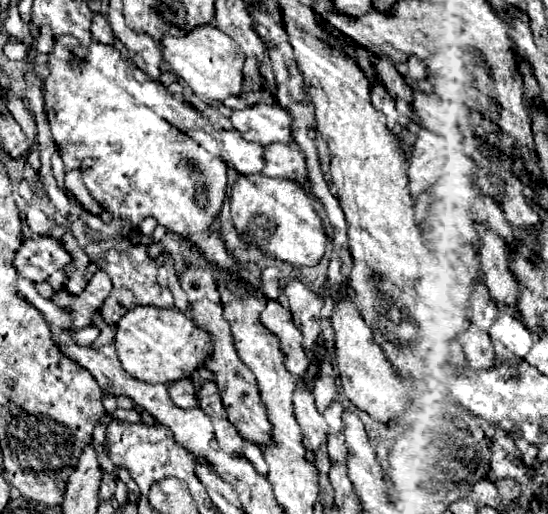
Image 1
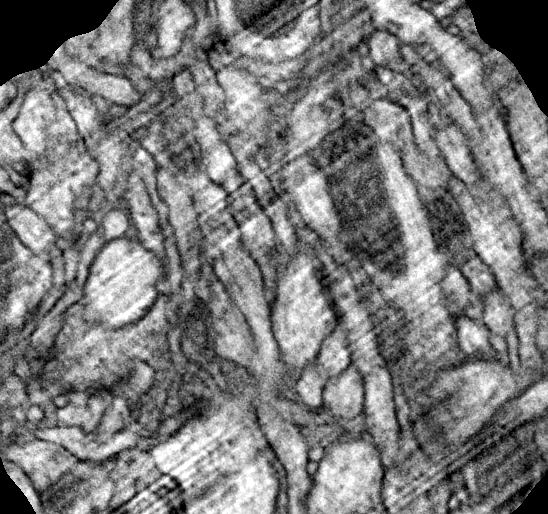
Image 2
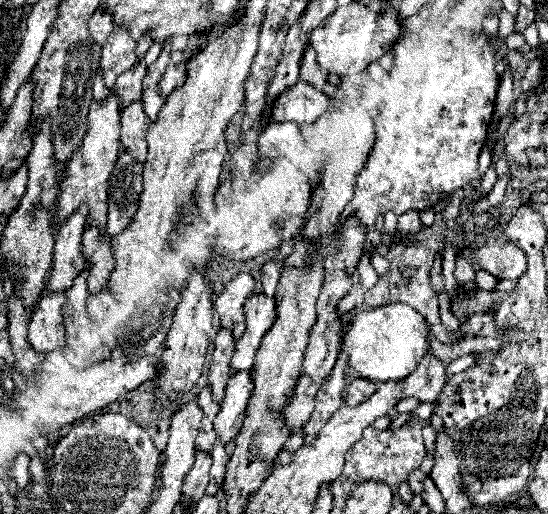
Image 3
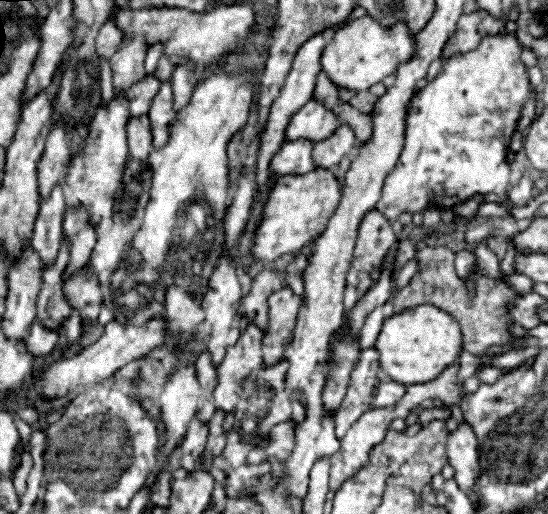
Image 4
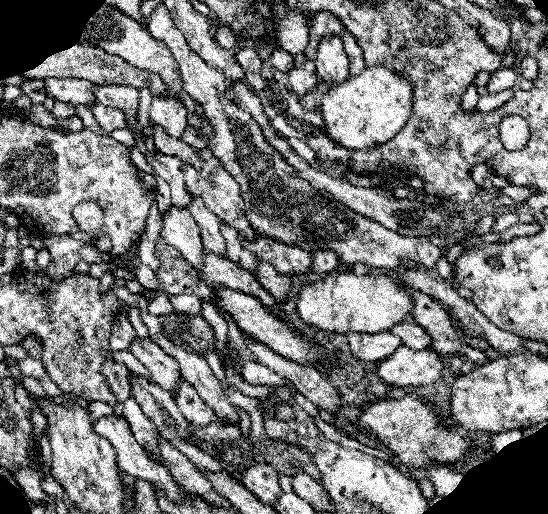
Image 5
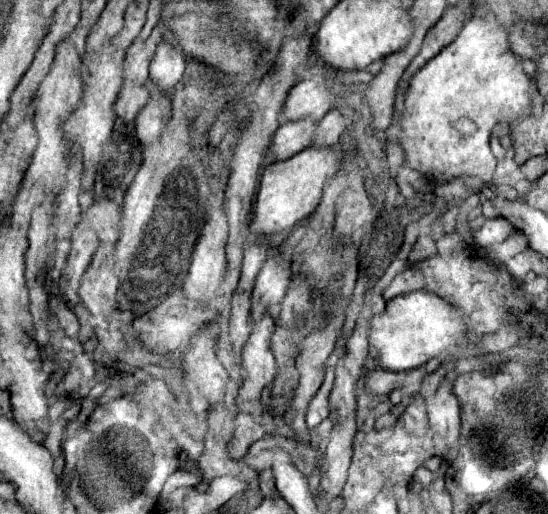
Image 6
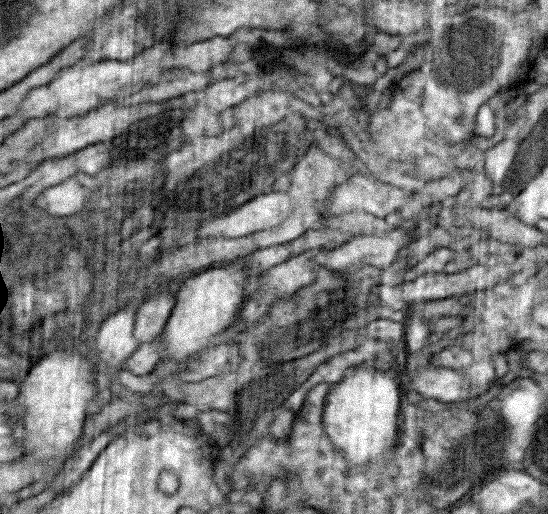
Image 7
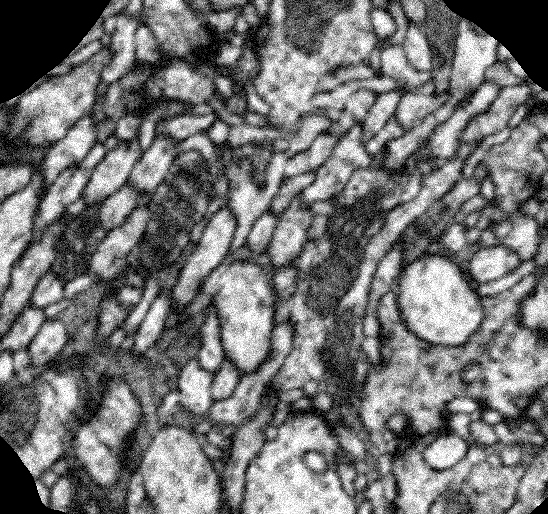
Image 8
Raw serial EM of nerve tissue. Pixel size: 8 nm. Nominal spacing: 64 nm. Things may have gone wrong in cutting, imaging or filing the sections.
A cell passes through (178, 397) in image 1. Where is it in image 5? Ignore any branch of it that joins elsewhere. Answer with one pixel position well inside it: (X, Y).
(302, 79)

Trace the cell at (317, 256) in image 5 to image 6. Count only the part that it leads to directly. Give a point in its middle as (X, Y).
(288, 248)

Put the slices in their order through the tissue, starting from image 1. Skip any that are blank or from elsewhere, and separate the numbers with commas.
1, 3, 4, 2, 6, 7, 8, 5

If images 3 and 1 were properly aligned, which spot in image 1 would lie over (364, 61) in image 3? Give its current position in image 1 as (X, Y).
(192, 78)

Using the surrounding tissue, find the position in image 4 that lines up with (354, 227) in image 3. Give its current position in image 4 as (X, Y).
(379, 230)

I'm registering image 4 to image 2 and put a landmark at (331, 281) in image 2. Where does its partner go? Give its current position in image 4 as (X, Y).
(259, 214)

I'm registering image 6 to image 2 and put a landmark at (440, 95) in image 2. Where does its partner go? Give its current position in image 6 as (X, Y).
(41, 280)

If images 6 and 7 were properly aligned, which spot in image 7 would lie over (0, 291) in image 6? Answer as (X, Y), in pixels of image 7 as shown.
(269, 2)

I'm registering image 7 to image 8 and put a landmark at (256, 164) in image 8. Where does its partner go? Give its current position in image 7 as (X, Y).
(327, 179)

